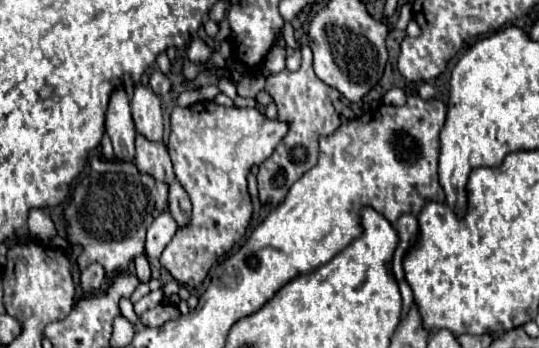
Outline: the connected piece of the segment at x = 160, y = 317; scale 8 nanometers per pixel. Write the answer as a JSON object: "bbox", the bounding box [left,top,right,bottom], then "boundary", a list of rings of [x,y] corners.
{"bbox":[139,305,181,327],"boundary":[[[157,305],[155,309],[149,309],[145,311],[139,319],[145,327],[161,327],[163,323],[171,321],[171,319],[177,319],[181,313],[175,305]]]}

